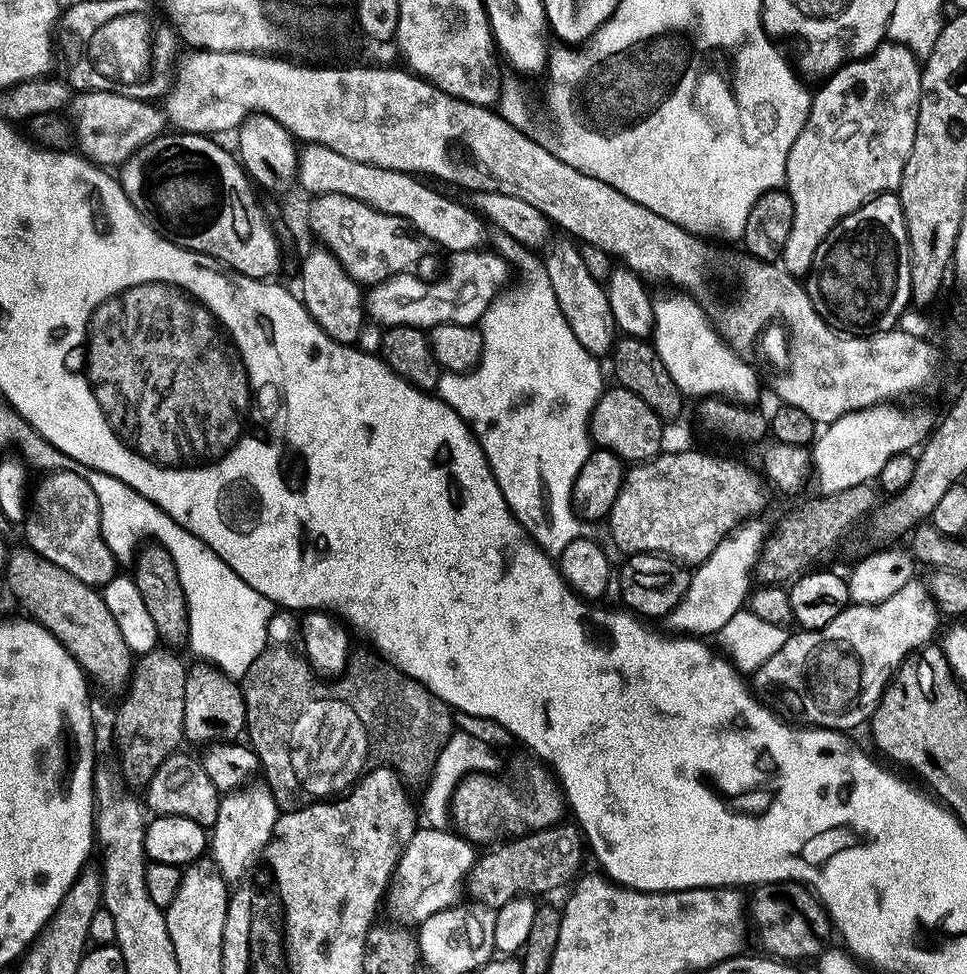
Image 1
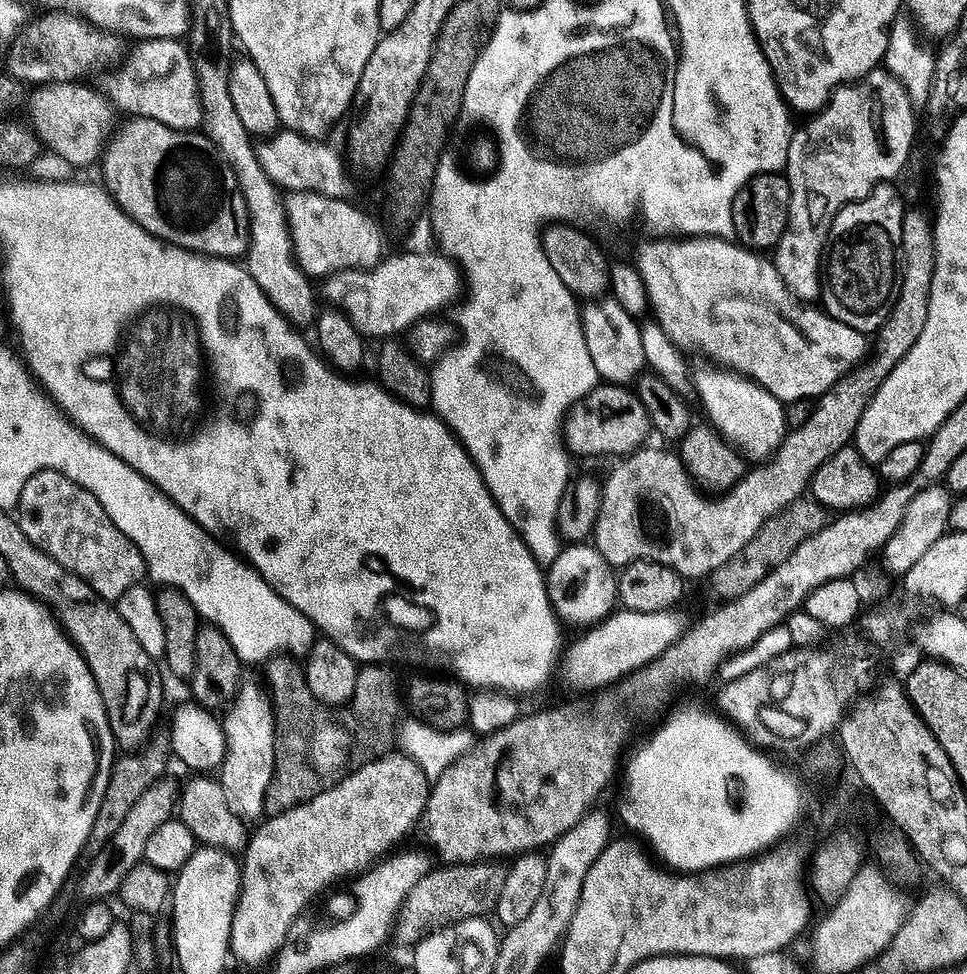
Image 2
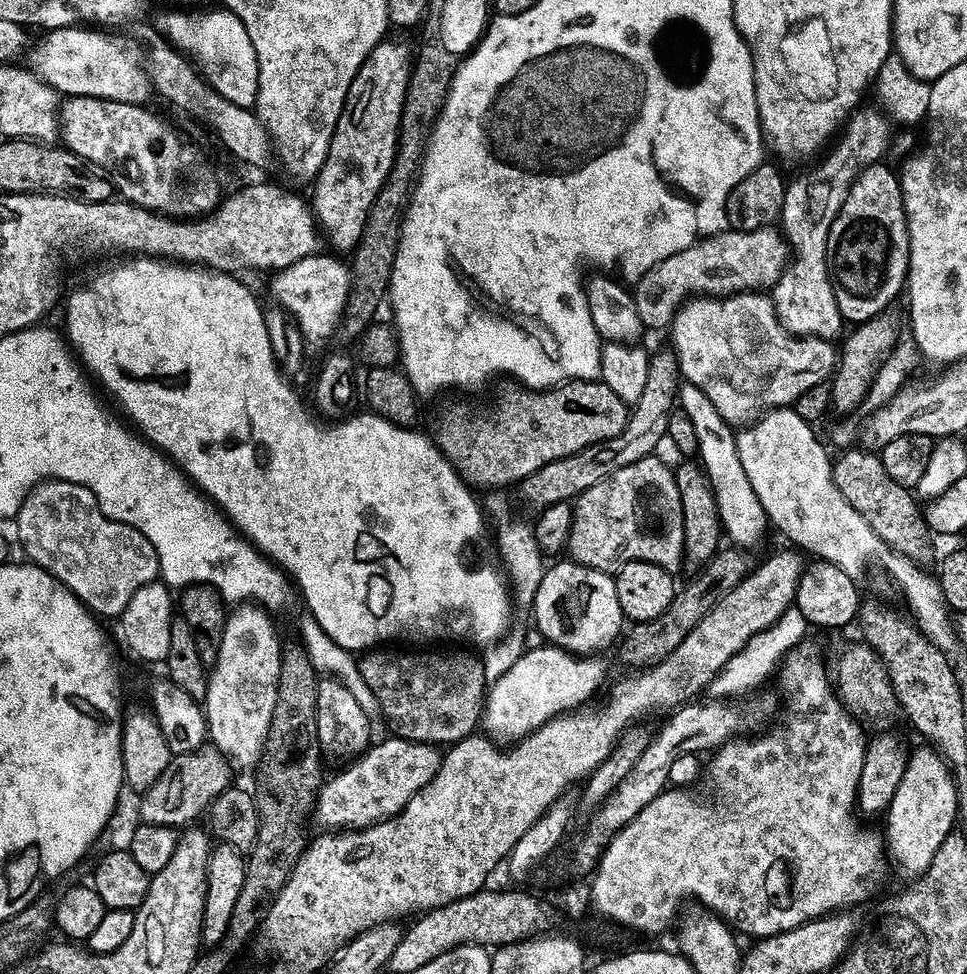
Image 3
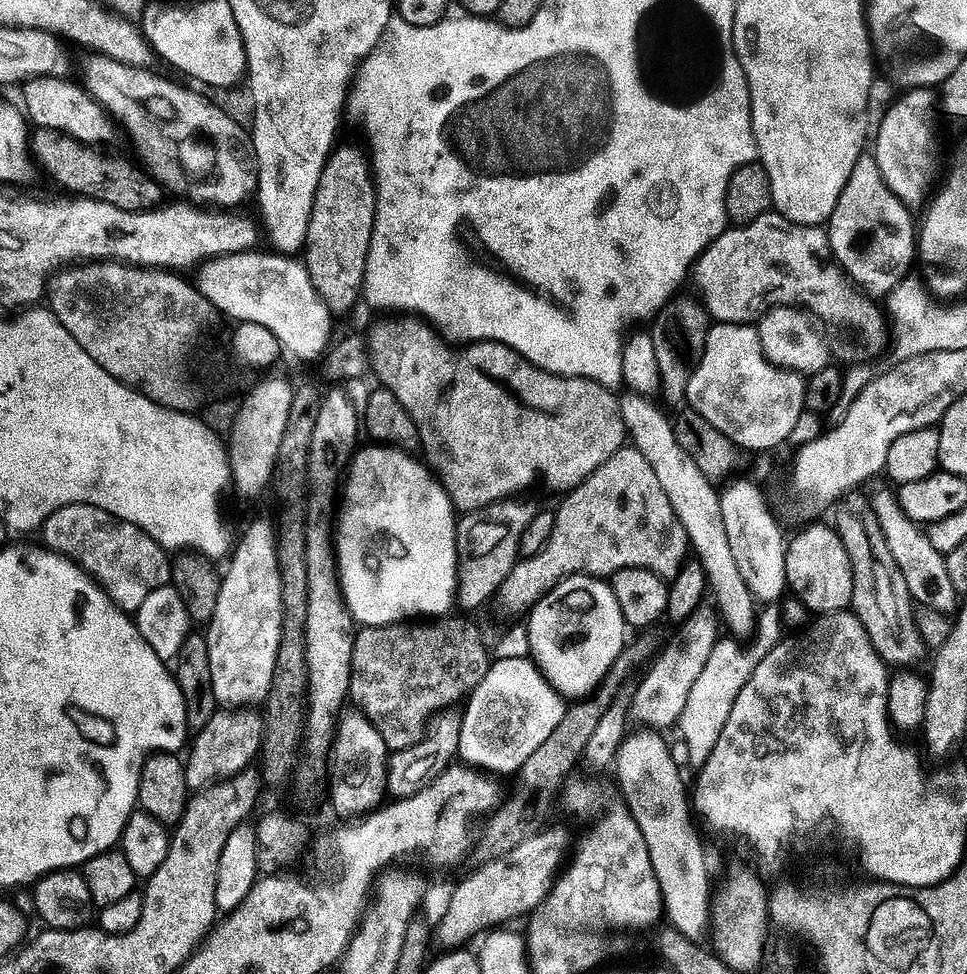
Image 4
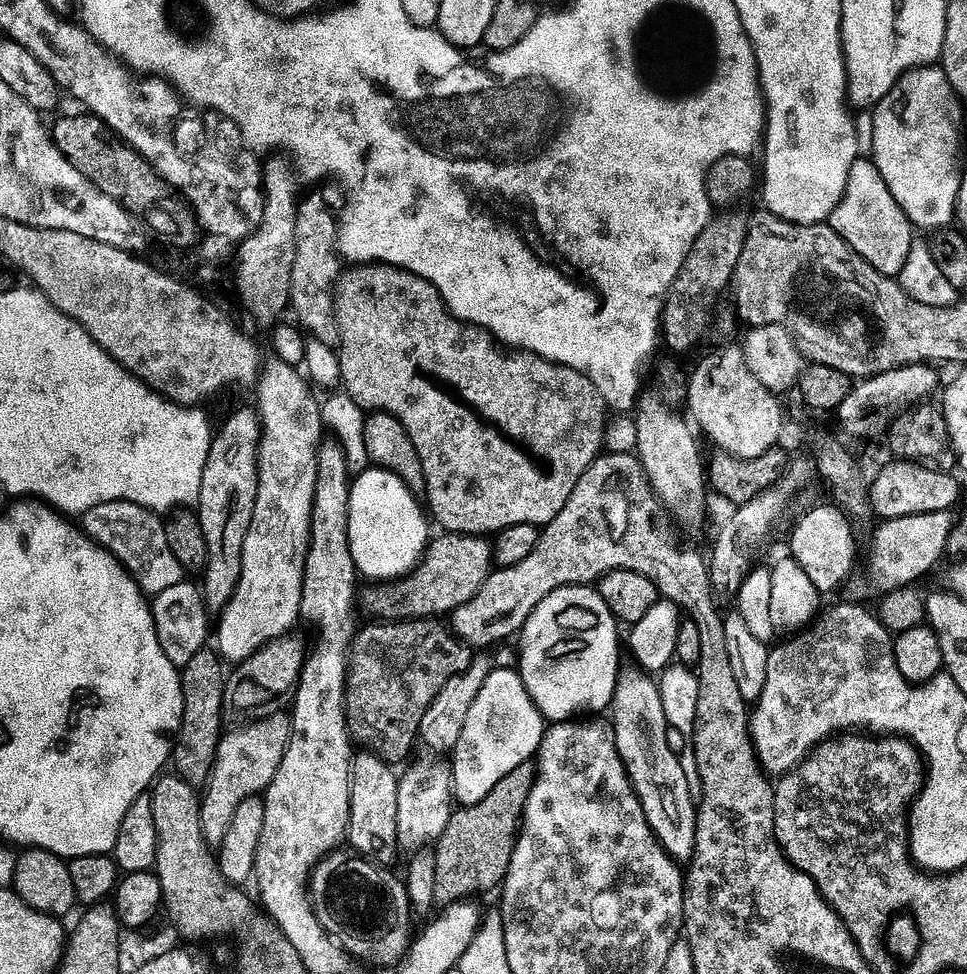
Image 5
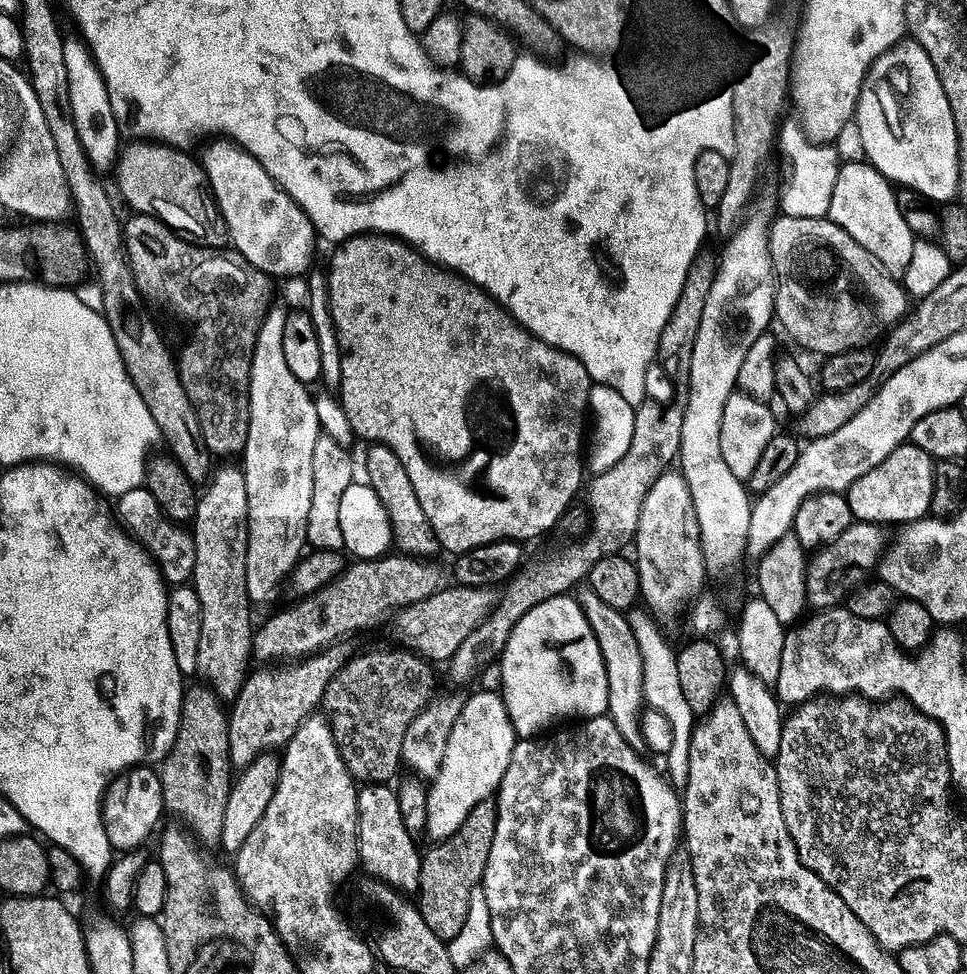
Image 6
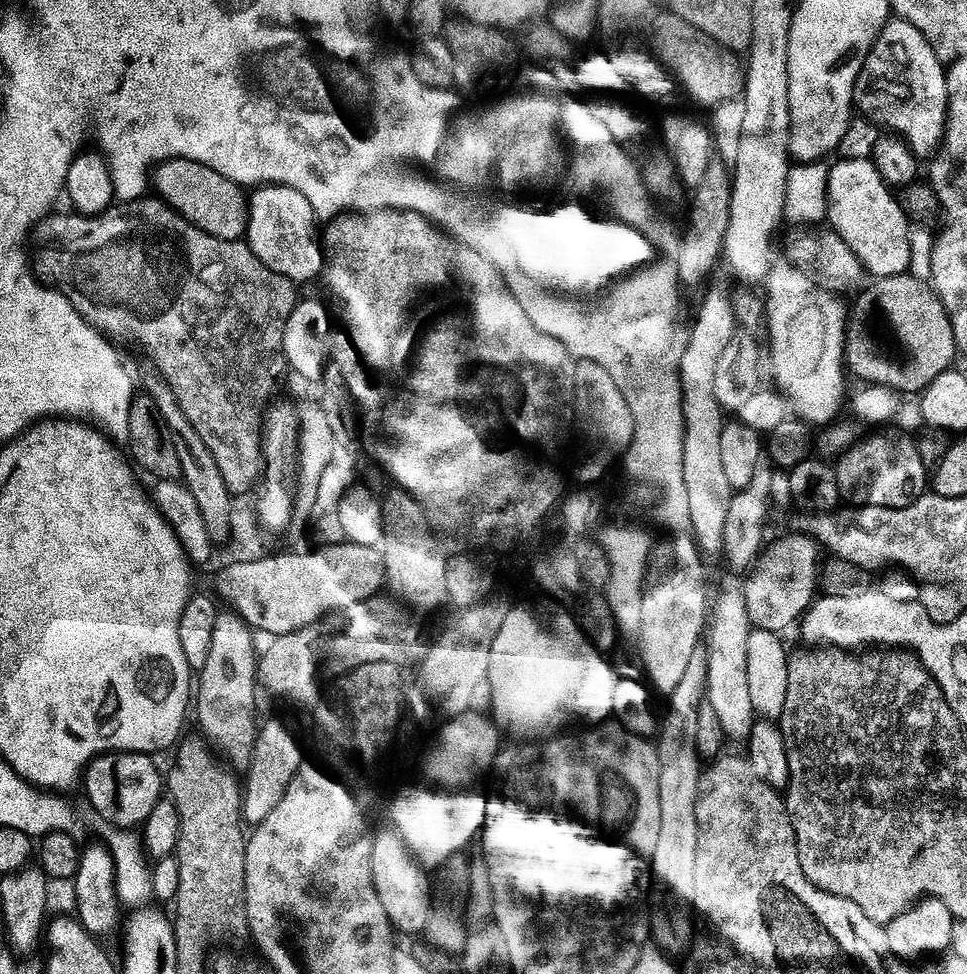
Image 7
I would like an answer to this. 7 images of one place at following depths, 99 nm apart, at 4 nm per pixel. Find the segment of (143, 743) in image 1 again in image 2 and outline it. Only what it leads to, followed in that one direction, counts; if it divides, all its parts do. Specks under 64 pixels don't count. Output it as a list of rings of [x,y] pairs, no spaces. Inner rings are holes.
[[[153,735],[147,748],[141,748],[139,752],[124,754],[117,759],[112,767],[110,786],[106,786],[106,798],[102,798],[102,810],[98,810],[98,818],[94,818],[94,830],[90,830],[90,838],[84,847],[84,856],[89,861],[98,858],[108,844],[118,834],[118,829],[126,823],[130,810],[134,810],[135,804],[154,786],[158,781],[165,779],[168,772],[168,756],[173,755],[172,745],[167,735]]]

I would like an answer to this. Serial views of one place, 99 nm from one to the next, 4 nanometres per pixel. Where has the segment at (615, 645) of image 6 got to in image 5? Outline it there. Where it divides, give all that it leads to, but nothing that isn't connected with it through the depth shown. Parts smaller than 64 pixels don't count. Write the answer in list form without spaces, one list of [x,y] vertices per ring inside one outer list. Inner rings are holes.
[[[625,669],[616,683],[610,709],[610,724],[615,734],[619,757],[627,768],[632,788],[639,798],[647,824],[669,856],[677,863],[690,861],[695,850],[697,803],[683,759],[669,746],[668,719],[657,681],[641,669]]]

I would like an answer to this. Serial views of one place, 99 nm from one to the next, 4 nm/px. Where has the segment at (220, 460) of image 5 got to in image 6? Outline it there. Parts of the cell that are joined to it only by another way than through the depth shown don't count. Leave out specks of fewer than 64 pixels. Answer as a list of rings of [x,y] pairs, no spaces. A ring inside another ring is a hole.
[[[243,467],[220,468],[213,471],[196,507],[196,519],[190,531],[196,543],[196,565],[190,581],[202,602],[202,643],[198,645],[198,676],[221,700],[235,702],[250,675],[248,663],[253,663],[252,638],[254,605],[246,586],[246,558],[248,557],[248,527],[250,526],[250,494],[246,494]]]

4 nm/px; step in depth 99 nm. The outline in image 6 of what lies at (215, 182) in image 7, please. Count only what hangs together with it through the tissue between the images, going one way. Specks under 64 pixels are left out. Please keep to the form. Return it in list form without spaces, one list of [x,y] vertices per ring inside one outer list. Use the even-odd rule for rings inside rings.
[[[132,142],[129,145],[129,148],[127,145],[119,153],[114,175],[116,174],[116,184],[120,187],[120,196],[133,208],[131,211],[141,216],[155,216],[167,228],[171,228],[177,234],[190,237],[201,247],[225,249],[230,242],[229,230],[216,205],[215,197],[209,190],[207,173],[203,165],[197,159],[195,161],[188,156],[187,151],[159,142]]]

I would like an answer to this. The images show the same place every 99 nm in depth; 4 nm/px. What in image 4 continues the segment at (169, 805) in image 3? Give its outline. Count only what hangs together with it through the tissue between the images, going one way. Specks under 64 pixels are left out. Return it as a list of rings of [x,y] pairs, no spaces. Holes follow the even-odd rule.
[[[218,710],[215,712],[208,725],[199,729],[191,741],[184,769],[189,789],[193,793],[202,792],[214,784],[232,780],[238,774],[251,769],[261,755],[264,719],[265,717],[256,710]]]

